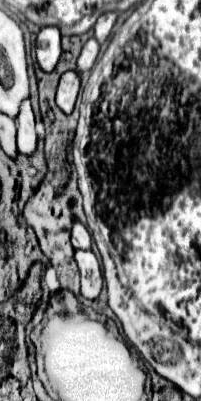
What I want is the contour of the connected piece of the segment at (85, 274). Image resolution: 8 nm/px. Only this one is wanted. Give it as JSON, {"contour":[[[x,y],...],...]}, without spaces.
{"contour":[[[75,250],[75,262],[81,270],[81,294],[89,300],[99,298],[103,288],[103,272],[99,260],[95,258],[93,252]]]}

